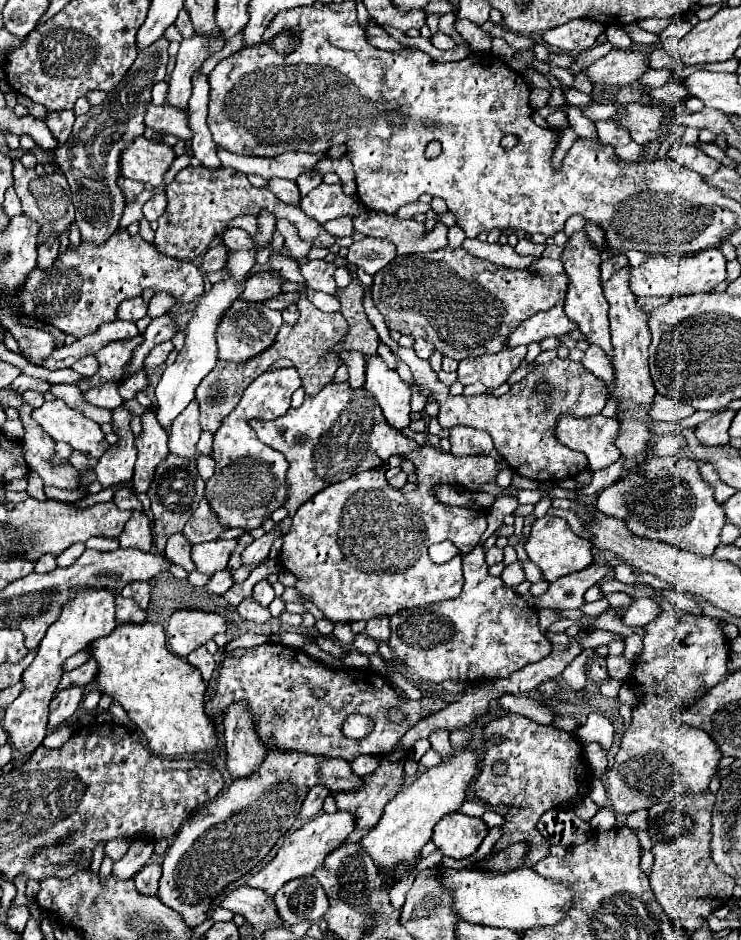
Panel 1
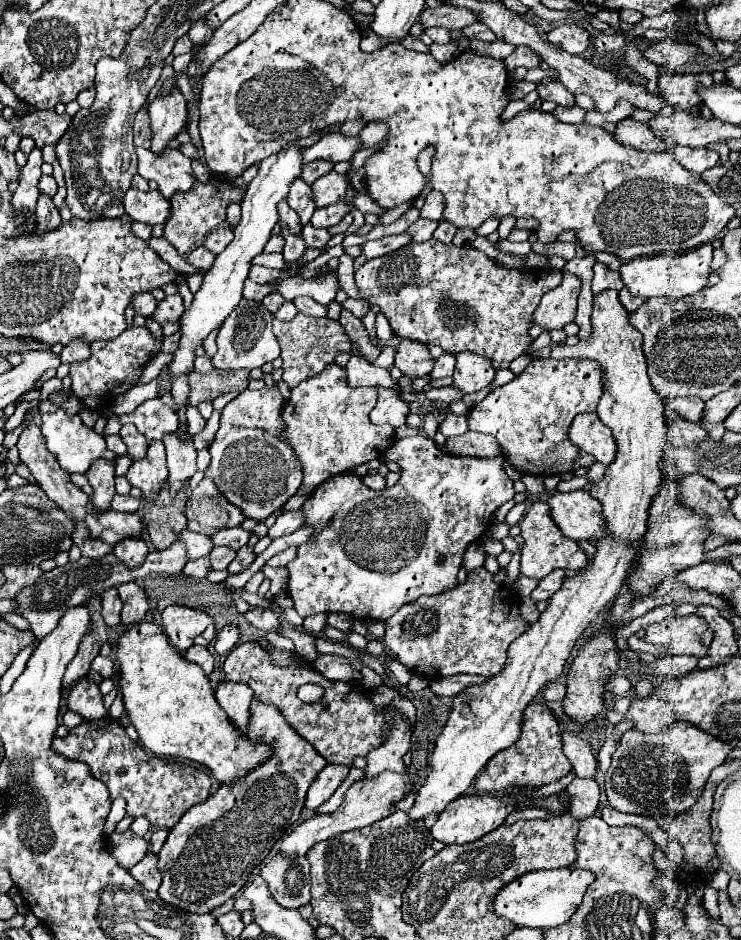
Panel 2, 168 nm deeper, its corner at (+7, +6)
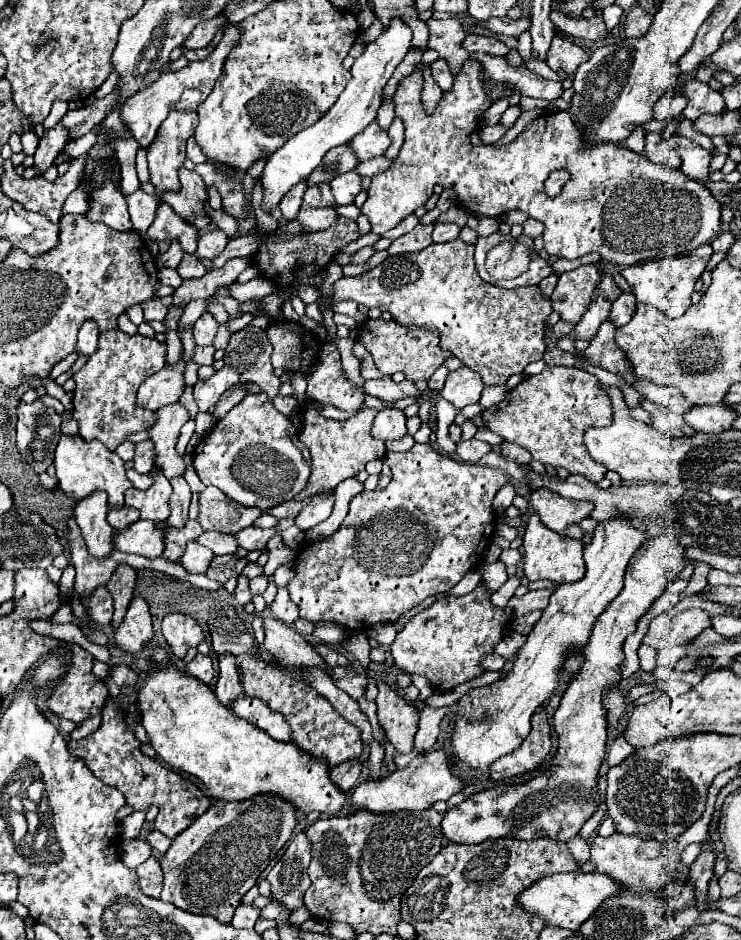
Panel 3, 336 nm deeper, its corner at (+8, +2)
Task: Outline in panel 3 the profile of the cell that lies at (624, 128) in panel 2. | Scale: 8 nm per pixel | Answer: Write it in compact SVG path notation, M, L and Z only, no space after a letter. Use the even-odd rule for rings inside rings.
M645 133L645 157L653 163L663 163L671 169L681 167L679 153L669 145L669 141L657 133Z

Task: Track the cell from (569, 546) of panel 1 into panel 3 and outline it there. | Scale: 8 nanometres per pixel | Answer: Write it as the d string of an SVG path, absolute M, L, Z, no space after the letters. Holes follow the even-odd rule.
M533 513L529 515L525 537L523 537L523 547L525 547L523 571L525 571L525 577L529 581L549 579L549 581L555 581L557 585L563 585L563 583L575 583L575 581L583 579L583 575L585 575L583 543L547 529L539 521L539 515L533 515Z

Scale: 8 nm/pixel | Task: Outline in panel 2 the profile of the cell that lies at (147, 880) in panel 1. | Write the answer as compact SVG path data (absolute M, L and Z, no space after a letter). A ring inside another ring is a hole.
M148 853L140 863L136 863L132 869L130 869L130 875L142 885L146 887L148 891L156 891L160 887L160 871L156 867L158 863L158 857L154 853Z

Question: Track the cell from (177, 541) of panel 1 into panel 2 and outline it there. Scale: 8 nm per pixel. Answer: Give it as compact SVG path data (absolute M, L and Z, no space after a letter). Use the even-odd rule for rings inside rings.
M184 529L184 531L180 531L176 537L178 537L180 543L186 545L188 561L194 561L194 559L200 559L200 557L208 557L210 551L212 551L212 545L208 543L208 537L206 537L206 535L192 533L192 531Z

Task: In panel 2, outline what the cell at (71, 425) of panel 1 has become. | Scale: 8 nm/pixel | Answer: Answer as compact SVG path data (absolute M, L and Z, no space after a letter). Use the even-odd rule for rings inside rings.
M62 407L56 409L54 413L42 413L42 427L40 429L42 429L42 437L46 439L48 451L56 453L56 457L60 459L60 465L64 469L68 469L70 473L86 473L94 459L114 457L114 453L108 451L102 435L98 435L92 427L86 427L82 423L80 415L68 415Z

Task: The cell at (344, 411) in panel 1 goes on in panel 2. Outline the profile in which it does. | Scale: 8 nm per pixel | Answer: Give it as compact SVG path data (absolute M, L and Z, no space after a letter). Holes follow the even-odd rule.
M336 363L328 365L322 373L304 379L292 389L292 397L282 409L284 429L278 433L294 449L298 461L302 463L304 481L298 491L284 503L282 511L296 511L302 507L304 499L328 477L346 473L362 463L380 459L384 451L392 445L394 429L378 427L370 421L368 413L376 403L374 387L350 387L346 383L346 371Z

